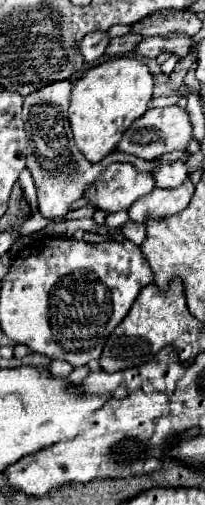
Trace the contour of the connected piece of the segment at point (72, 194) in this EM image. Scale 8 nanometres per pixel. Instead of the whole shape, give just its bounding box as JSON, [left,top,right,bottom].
[23,81,153,219]

